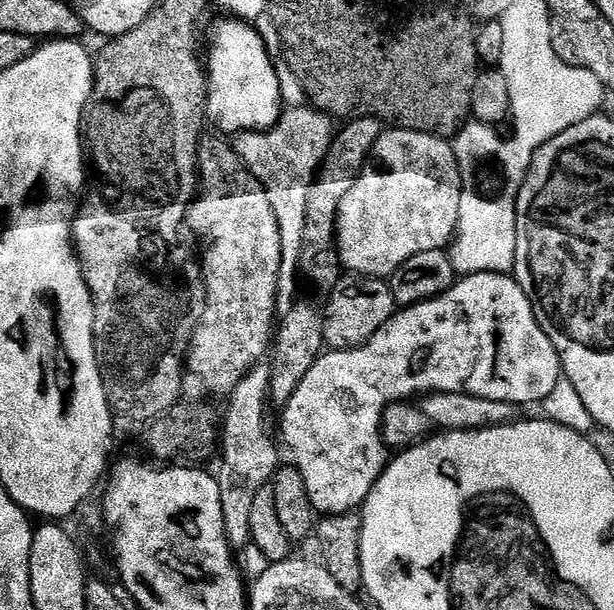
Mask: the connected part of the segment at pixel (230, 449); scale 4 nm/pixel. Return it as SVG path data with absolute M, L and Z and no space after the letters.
M259 362L246 373L246 377L236 386L236 390L230 393L226 408L226 425L220 428L220 457L216 479L220 486L220 502L224 512L224 526L226 527L226 539L230 541L235 553L248 548L250 540L250 519L252 518L252 502L260 489L267 487L273 481L274 473L280 467L278 461L278 448L274 445L274 436L266 425L266 404L268 405L268 393L270 390L270 369L265 363Z

